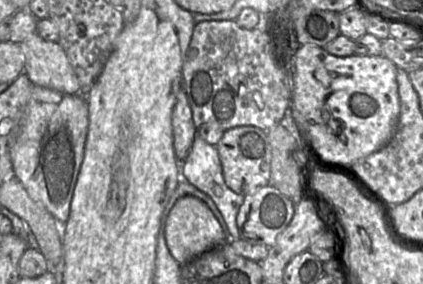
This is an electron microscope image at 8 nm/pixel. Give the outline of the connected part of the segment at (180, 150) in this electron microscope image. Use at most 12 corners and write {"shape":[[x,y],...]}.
{"shape":[[181,88],[172,112],[173,146],[183,162],[197,128]]}

